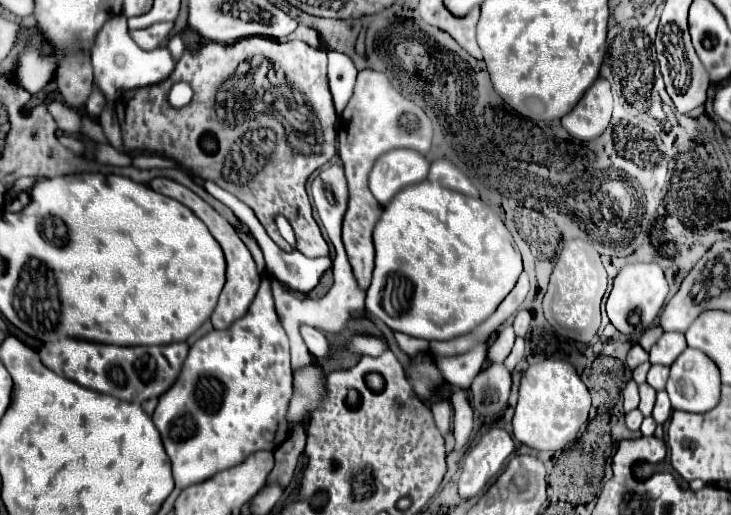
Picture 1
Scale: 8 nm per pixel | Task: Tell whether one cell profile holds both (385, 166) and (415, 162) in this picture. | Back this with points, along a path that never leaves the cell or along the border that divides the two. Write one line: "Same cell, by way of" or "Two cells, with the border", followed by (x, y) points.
Same cell, by way of (383, 161)

